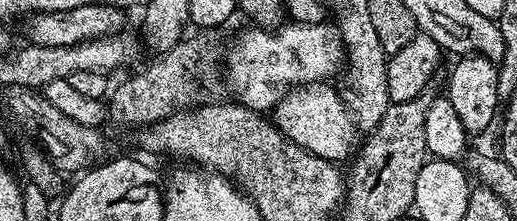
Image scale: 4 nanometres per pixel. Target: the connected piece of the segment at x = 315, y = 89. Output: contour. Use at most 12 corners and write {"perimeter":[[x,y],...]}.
{"perimeter":[[331,84],[288,89],[273,121],[293,144],[343,164],[356,124]]}

